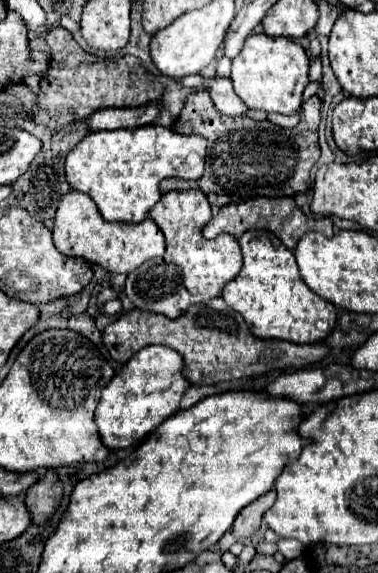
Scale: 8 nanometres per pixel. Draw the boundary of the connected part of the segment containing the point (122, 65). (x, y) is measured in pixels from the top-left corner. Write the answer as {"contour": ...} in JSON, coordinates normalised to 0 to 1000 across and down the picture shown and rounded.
{"contour":[[[140,49],[124,59],[135,91],[130,129],[108,140],[98,178],[82,192],[93,216],[130,223],[177,220],[188,213],[230,209],[230,202],[267,188],[368,188],[394,178],[421,178],[431,147],[421,147],[357,98],[278,105],[225,91],[172,49]]]}

